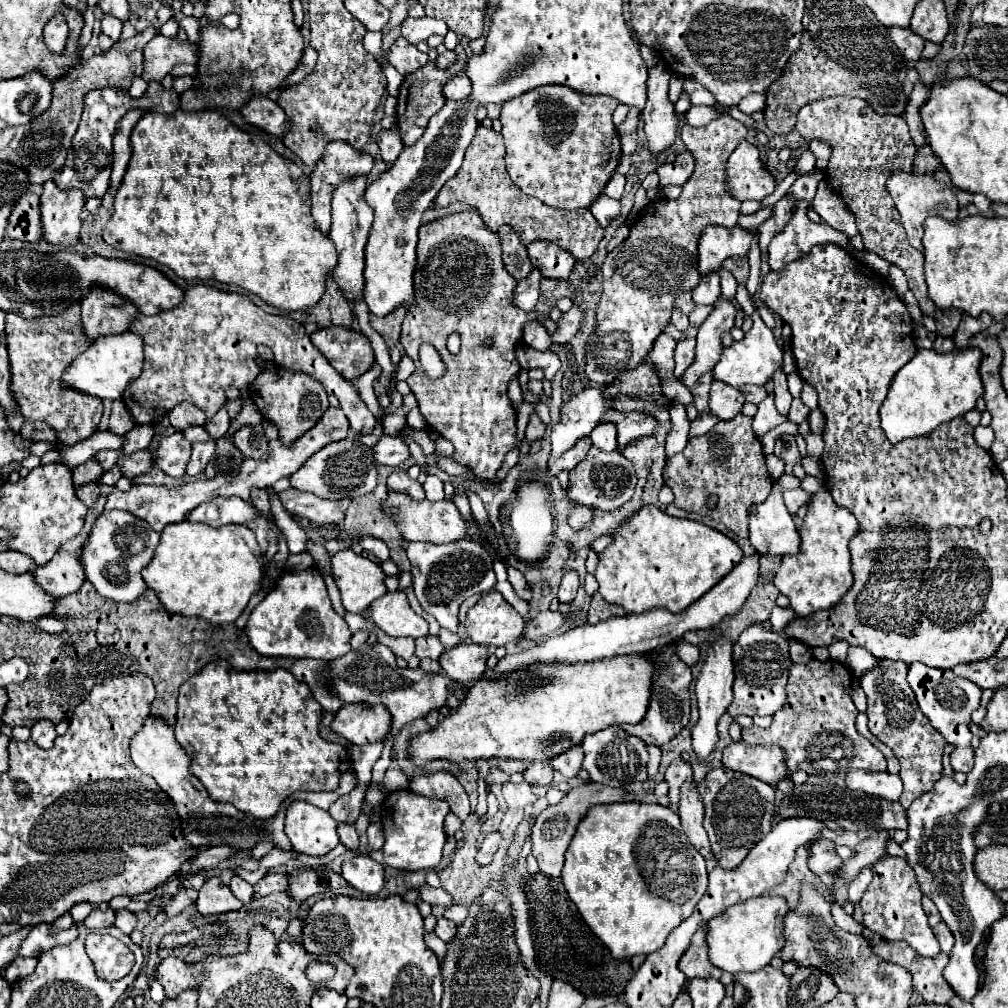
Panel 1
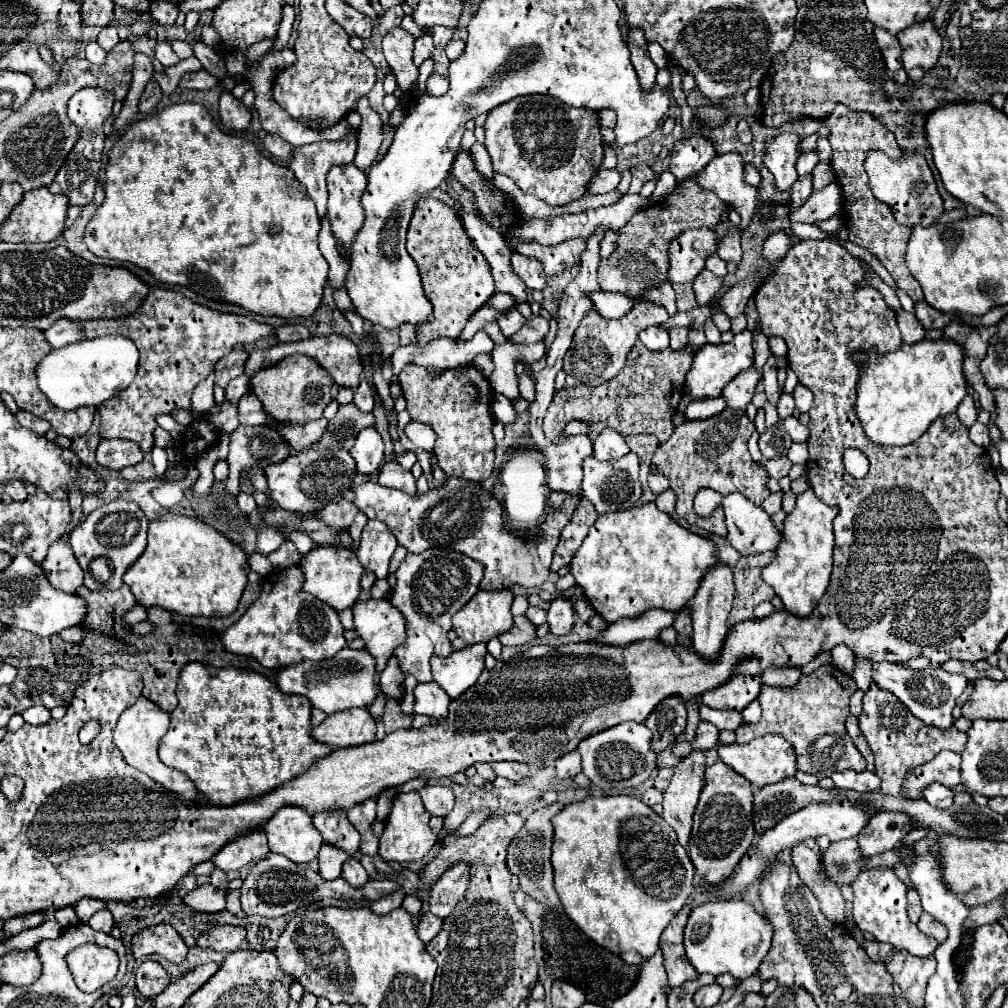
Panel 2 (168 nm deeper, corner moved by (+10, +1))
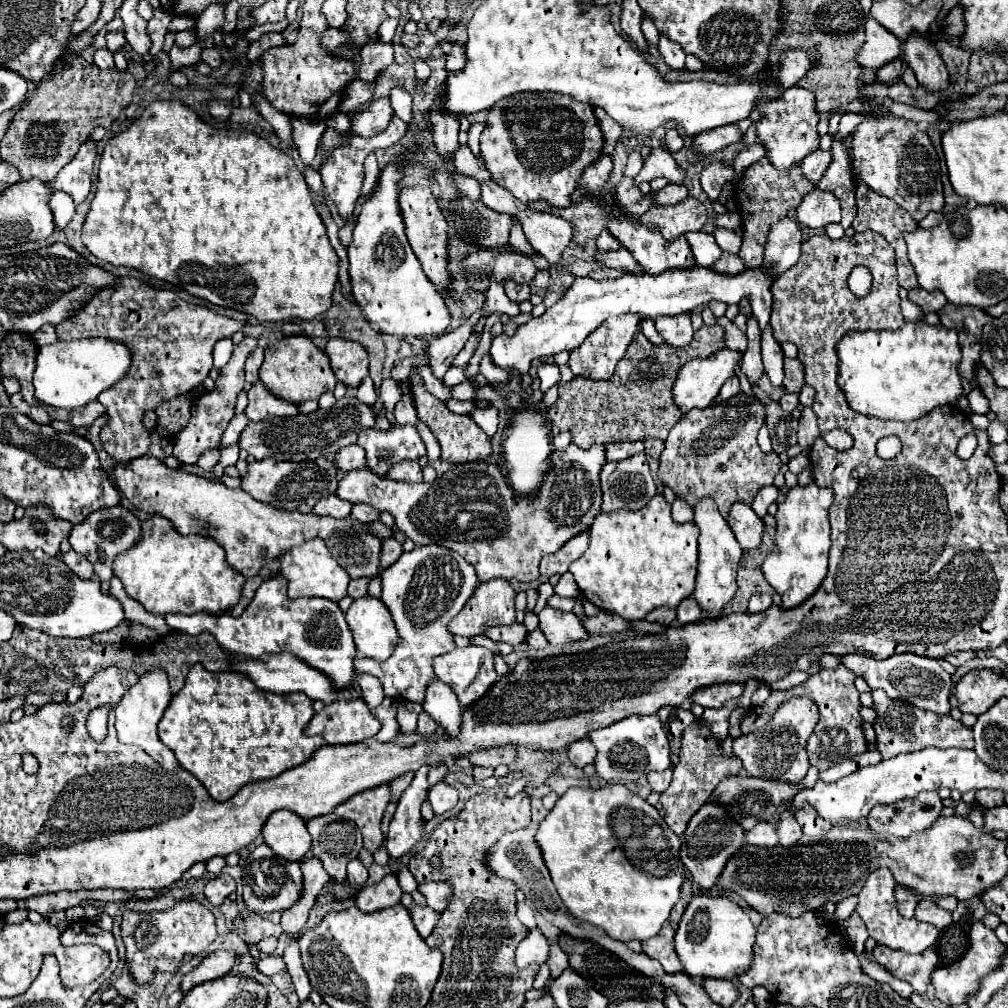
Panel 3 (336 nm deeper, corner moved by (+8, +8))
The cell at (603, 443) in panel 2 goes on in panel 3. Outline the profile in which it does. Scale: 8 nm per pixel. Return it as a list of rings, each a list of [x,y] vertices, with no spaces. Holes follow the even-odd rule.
[[[611,442],[605,446],[605,454],[609,462],[619,462],[637,452],[643,452],[643,442]]]

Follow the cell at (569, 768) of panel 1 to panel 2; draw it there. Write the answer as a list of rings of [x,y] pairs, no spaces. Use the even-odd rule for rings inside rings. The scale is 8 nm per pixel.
[[[579,751],[567,753],[565,757],[557,759],[555,769],[557,769],[557,775],[561,779],[573,779],[581,771],[581,755],[579,755]]]

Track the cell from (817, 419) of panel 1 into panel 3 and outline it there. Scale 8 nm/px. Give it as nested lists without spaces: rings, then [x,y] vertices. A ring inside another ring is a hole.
[[[803,408],[801,410],[801,418],[799,418],[799,432],[797,432],[797,438],[799,438],[799,446],[803,448],[803,452],[809,452],[813,440],[819,436],[819,428],[817,428],[817,418],[815,418],[815,412],[811,408]]]

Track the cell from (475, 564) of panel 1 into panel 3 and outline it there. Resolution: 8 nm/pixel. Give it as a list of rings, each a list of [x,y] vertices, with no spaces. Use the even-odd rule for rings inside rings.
[[[433,544],[415,546],[411,552],[403,552],[401,558],[381,574],[381,580],[381,600],[393,614],[401,640],[385,662],[359,656],[355,658],[355,668],[359,672],[377,676],[383,684],[385,696],[395,700],[423,702],[425,688],[435,678],[431,666],[433,658],[455,650],[453,634],[447,630],[447,624],[459,614],[473,590],[479,586],[477,572],[461,554]]]

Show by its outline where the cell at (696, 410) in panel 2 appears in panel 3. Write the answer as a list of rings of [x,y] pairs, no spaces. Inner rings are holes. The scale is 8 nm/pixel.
[[[735,376],[735,378],[731,378],[731,380],[727,380],[725,384],[723,384],[723,390],[719,392],[719,398],[715,398],[715,404],[721,404],[723,400],[729,400],[731,396],[735,396],[735,394],[739,394],[741,390],[739,390],[739,378]]]

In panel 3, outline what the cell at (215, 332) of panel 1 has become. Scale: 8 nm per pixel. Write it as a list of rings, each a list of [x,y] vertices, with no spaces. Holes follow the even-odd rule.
[[[117,278],[113,286],[101,290],[101,300],[99,294],[93,296],[75,316],[55,328],[59,340],[103,336],[123,340],[131,348],[133,362],[125,378],[97,398],[109,416],[109,422],[103,426],[103,448],[117,462],[125,462],[149,452],[151,432],[143,426],[143,414],[203,384],[211,368],[213,344],[239,332],[243,326],[247,322],[175,298],[173,290],[153,288],[137,278]]]

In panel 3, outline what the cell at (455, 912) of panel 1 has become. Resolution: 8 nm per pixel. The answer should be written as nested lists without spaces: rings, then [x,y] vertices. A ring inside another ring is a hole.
[[[427,882],[419,886],[419,892],[427,898],[427,906],[435,912],[443,912],[447,902],[451,900],[451,884],[449,882]]]

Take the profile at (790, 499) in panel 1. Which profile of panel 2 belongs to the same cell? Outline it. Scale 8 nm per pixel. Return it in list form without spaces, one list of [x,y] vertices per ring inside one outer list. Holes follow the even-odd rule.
[[[771,493],[761,507],[763,507],[769,515],[775,515],[775,513],[781,509],[781,493]]]

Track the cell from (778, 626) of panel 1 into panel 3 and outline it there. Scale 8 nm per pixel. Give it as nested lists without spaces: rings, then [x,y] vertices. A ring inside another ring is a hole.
[[[755,594],[751,600],[749,600],[749,612],[763,612],[771,606],[771,596],[769,594]]]

